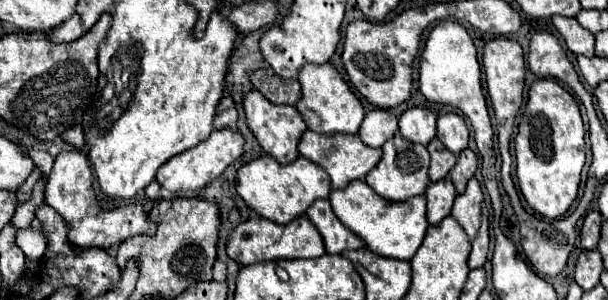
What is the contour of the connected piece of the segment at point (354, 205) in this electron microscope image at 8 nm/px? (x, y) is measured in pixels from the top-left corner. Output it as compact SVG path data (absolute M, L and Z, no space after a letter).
M354 180L344 190L332 190L330 202L340 222L360 236L372 252L386 258L410 260L420 248L428 230L424 196L414 196L404 202L388 202L378 196L364 180Z

